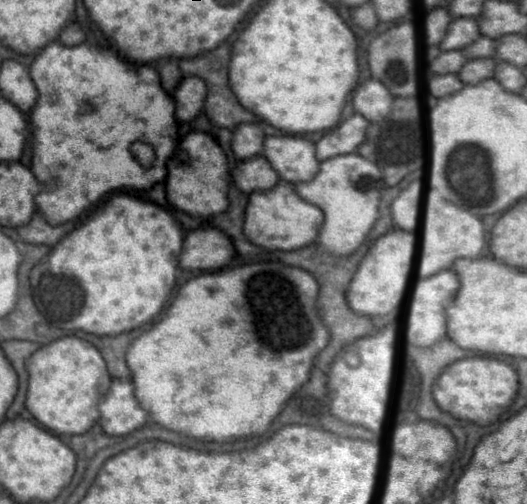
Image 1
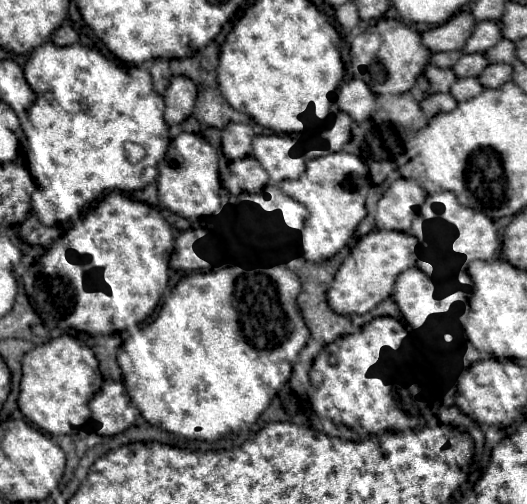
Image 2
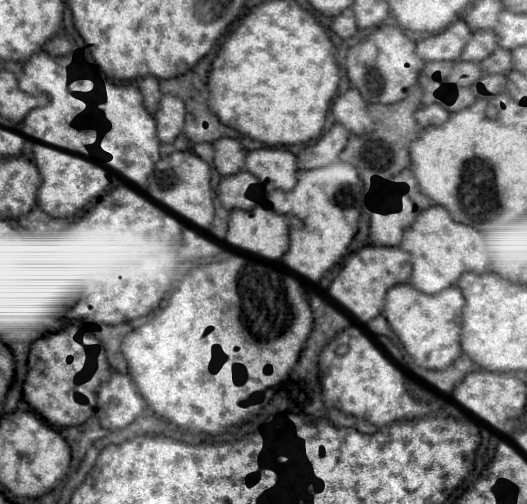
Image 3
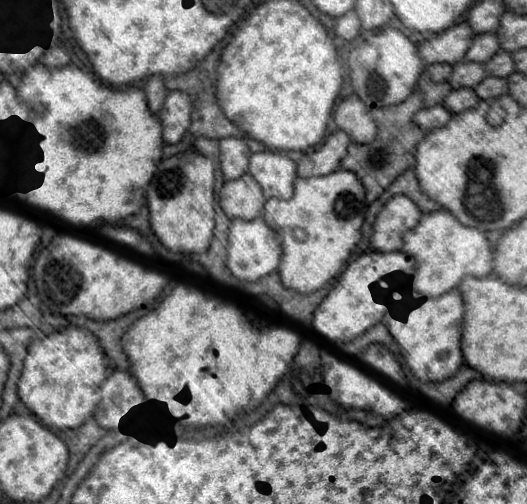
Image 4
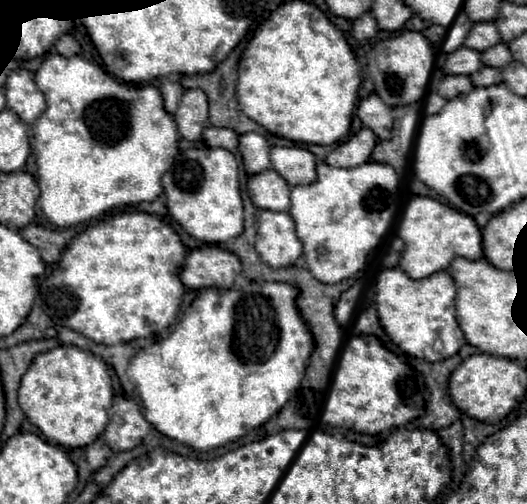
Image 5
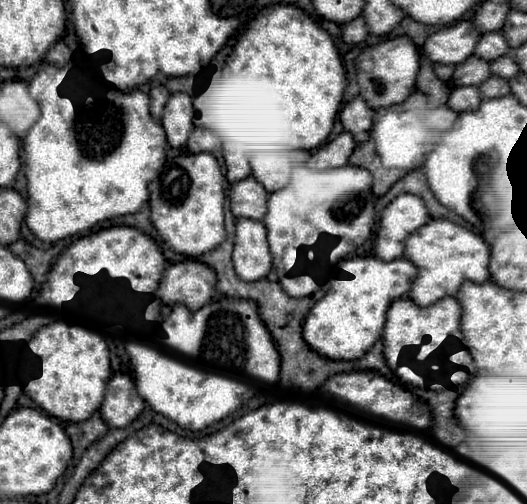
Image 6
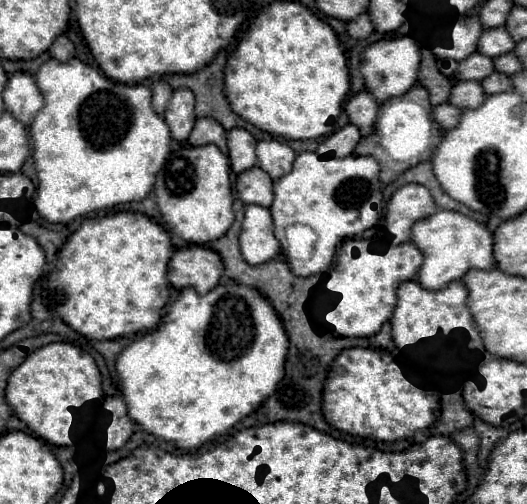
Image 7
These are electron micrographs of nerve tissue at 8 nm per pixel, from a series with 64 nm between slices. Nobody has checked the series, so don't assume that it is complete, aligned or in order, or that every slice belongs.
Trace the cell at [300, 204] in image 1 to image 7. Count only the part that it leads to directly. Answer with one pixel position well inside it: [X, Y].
[258, 244]

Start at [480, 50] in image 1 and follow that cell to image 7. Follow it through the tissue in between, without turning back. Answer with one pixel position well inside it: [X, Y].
[509, 64]

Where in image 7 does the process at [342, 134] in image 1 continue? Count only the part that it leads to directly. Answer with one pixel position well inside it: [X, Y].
[342, 144]

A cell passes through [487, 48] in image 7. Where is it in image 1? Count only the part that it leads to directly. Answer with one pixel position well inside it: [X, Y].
[464, 30]

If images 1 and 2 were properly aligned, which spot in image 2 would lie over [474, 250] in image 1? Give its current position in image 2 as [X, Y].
[488, 252]

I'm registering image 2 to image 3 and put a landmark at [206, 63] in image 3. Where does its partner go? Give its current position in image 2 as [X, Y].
[217, 46]

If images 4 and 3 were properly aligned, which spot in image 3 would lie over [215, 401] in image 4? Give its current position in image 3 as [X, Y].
[212, 410]

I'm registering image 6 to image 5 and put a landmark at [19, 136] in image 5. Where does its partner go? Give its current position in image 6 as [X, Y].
[8, 148]

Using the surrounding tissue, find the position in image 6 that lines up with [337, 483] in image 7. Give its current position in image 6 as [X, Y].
[346, 462]

